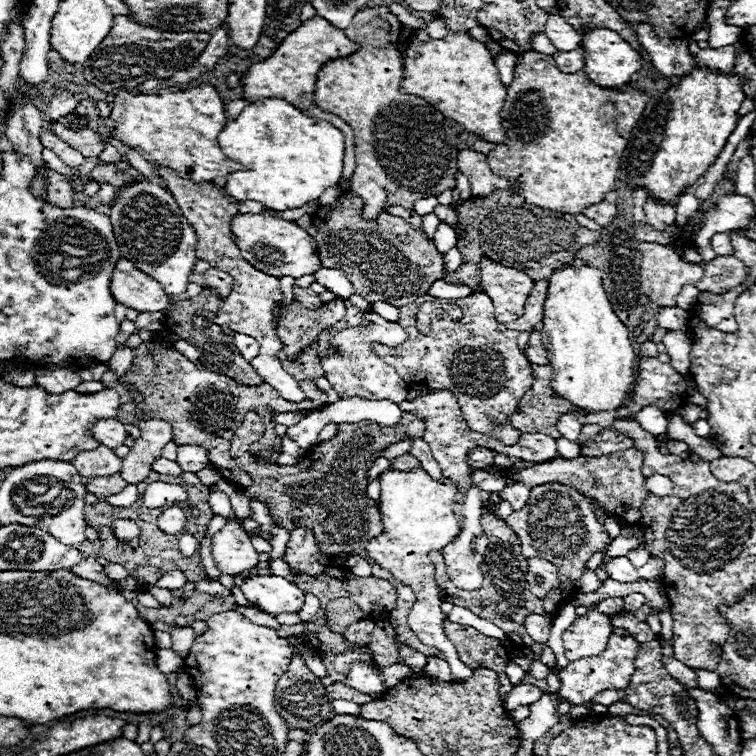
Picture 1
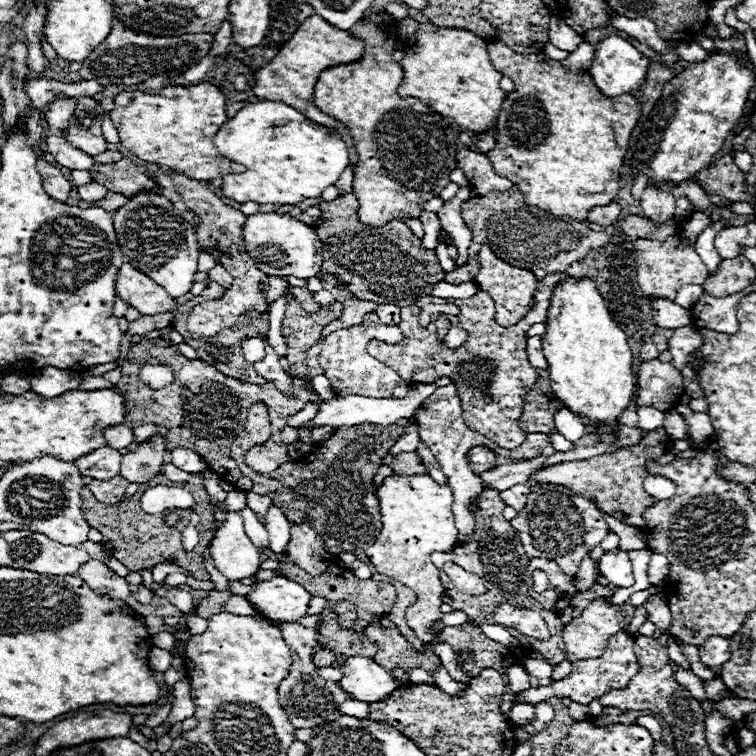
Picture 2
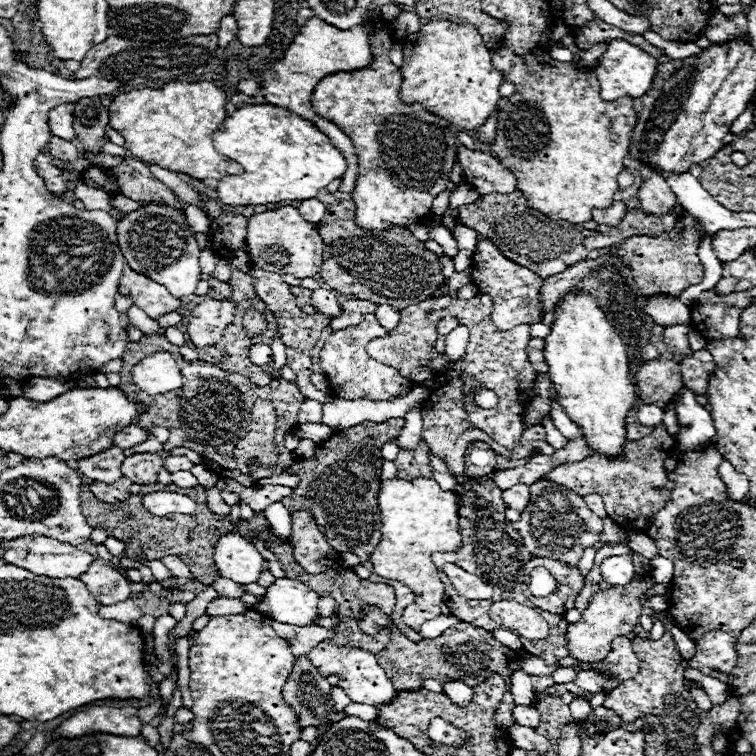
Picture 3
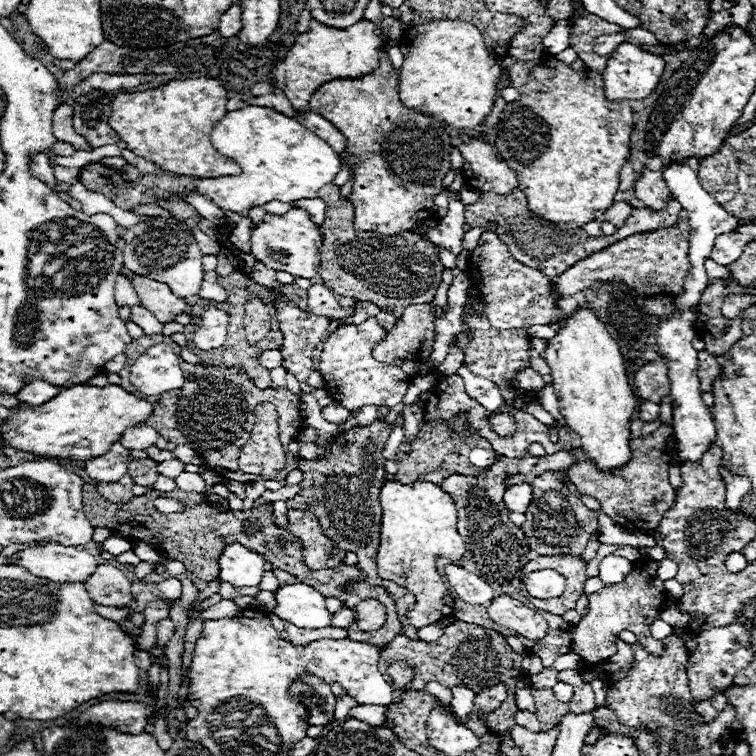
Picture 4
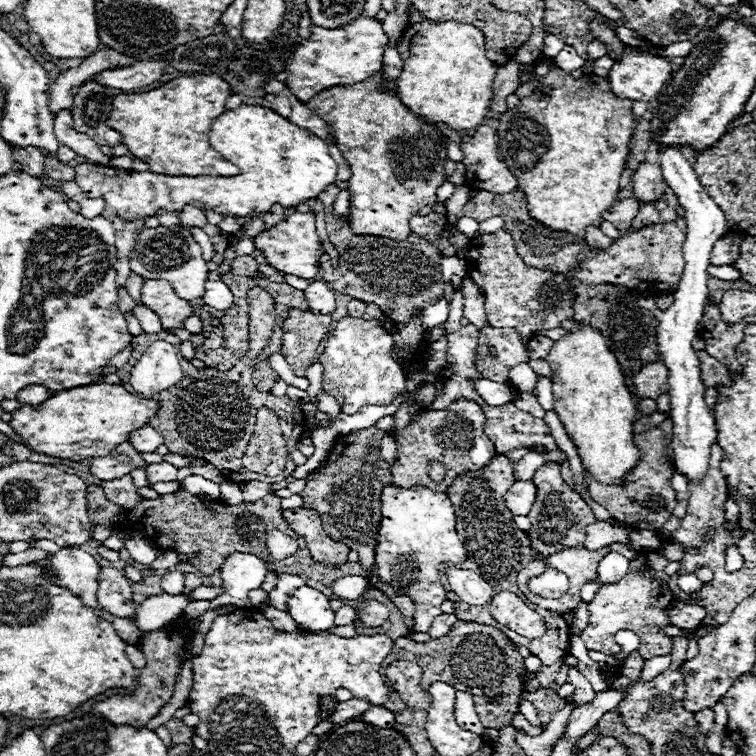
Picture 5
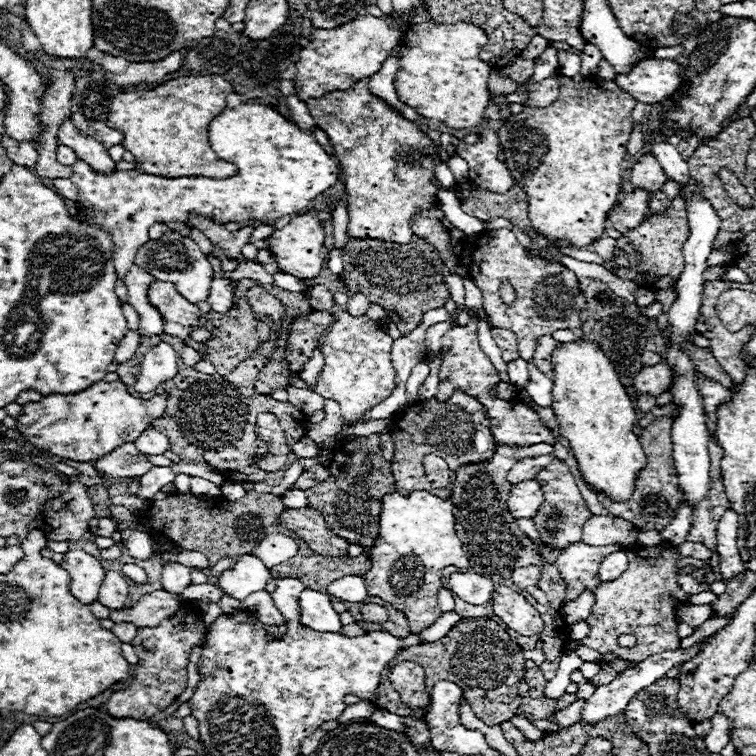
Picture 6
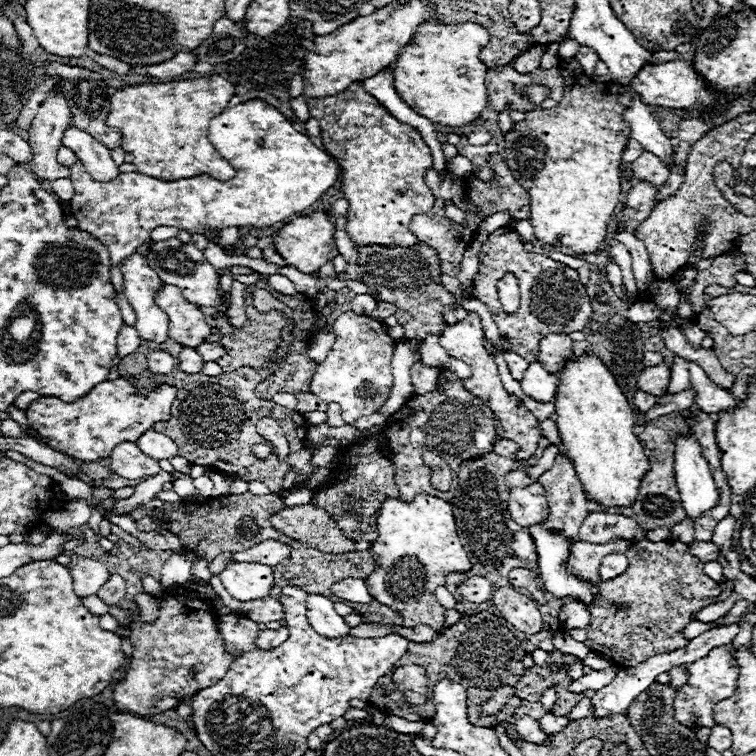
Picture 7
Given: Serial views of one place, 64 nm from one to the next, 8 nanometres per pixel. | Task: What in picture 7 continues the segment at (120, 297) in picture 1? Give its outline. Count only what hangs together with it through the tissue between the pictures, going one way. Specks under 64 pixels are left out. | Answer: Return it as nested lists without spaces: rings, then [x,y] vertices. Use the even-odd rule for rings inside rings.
[[[162,284],[156,290],[156,304],[168,316],[168,336],[184,346],[202,344],[204,336],[210,334],[210,326],[196,304],[190,304],[176,286]]]

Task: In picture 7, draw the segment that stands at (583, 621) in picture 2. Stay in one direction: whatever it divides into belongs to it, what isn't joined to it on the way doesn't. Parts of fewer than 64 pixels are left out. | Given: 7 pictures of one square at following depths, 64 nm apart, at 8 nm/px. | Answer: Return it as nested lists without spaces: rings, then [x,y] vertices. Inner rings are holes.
[[[640,540],[630,546],[626,552],[630,566],[626,574],[610,580],[610,582],[600,582],[597,586],[598,601],[591,607],[590,624],[588,624],[588,638],[586,646],[594,652],[608,654],[612,662],[630,668],[638,666],[640,662],[648,660],[650,656],[664,654],[664,652],[674,652],[680,650],[688,644],[688,640],[682,636],[682,628],[692,622],[690,614],[712,604],[708,600],[710,596],[720,596],[716,582],[708,578],[702,570],[702,562],[690,554],[688,544],[682,544],[678,540],[674,542],[648,542]]]

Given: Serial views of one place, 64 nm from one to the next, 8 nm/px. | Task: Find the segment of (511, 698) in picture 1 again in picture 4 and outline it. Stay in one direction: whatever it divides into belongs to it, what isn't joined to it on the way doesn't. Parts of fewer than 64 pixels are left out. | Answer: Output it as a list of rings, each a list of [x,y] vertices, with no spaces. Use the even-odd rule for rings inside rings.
[[[620,638],[616,640],[616,648],[618,648],[618,652],[614,656],[594,664],[592,668],[588,668],[588,672],[582,672],[582,682],[590,684],[592,680],[598,678],[606,684],[614,684],[614,682],[626,678],[632,662],[634,662],[634,654],[632,654],[632,648],[626,642],[622,642]]]

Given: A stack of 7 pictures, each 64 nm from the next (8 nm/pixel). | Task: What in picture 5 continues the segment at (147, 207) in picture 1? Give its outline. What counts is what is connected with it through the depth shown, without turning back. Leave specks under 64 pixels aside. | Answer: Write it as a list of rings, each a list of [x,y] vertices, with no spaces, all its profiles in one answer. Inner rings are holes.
[[[158,226],[158,228],[142,228],[138,236],[138,244],[130,252],[130,270],[152,280],[168,280],[174,286],[174,292],[180,298],[192,300],[204,294],[204,282],[208,280],[206,260],[202,258],[200,246],[194,242],[192,234],[184,226]]]

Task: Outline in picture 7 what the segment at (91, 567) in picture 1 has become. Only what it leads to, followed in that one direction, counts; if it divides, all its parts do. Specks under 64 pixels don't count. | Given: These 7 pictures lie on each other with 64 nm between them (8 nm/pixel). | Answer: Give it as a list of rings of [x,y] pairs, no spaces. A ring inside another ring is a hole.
[[[110,574],[110,578],[104,582],[104,586],[96,594],[104,604],[116,606],[126,596],[126,582],[118,574]]]

